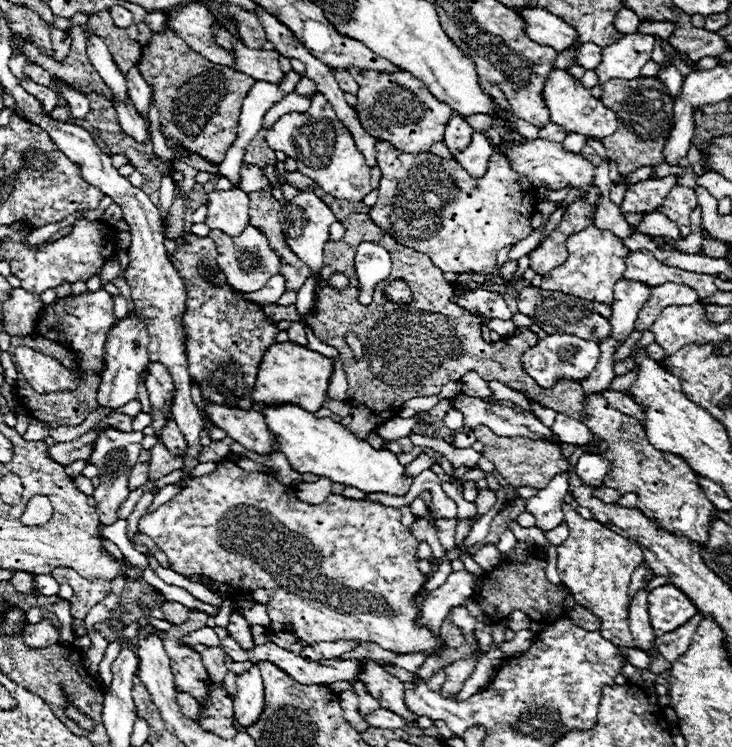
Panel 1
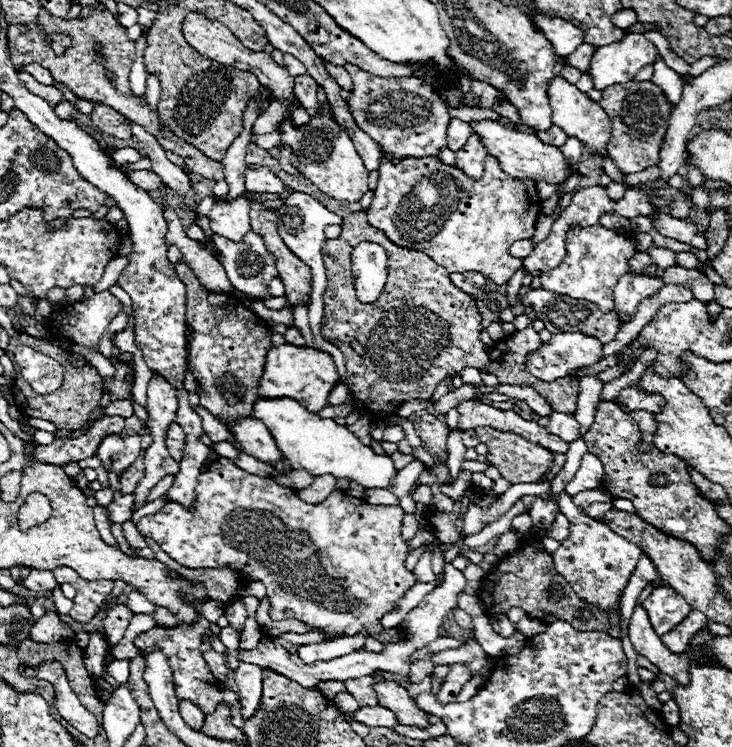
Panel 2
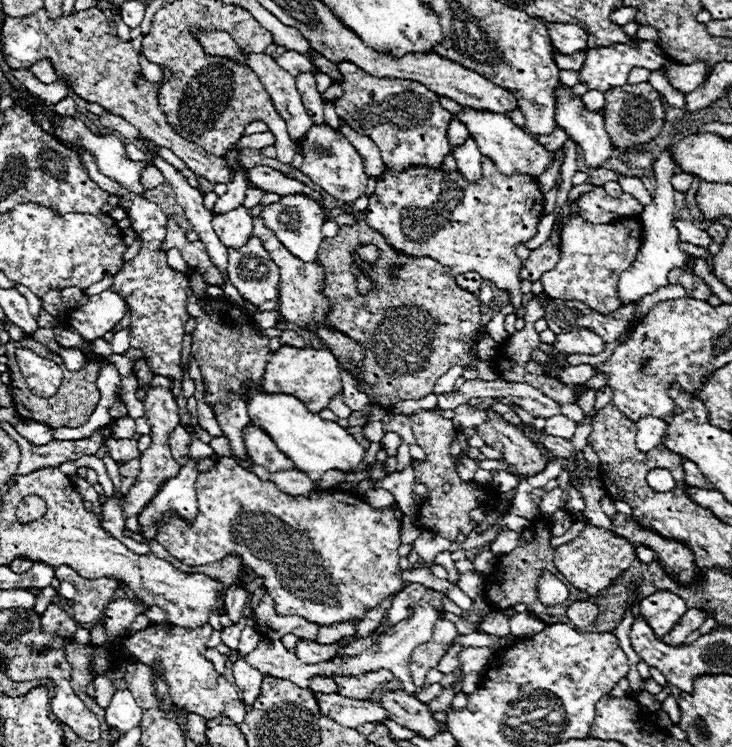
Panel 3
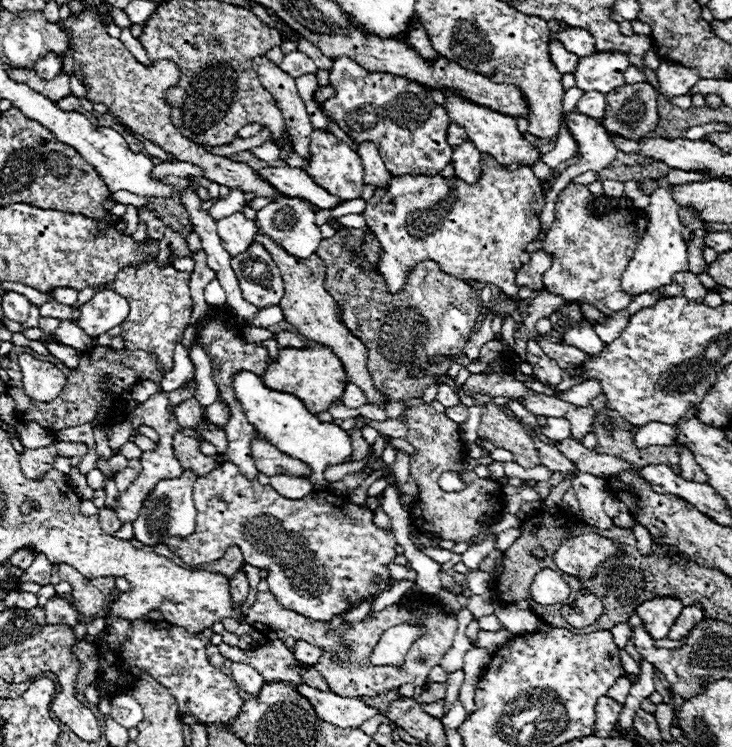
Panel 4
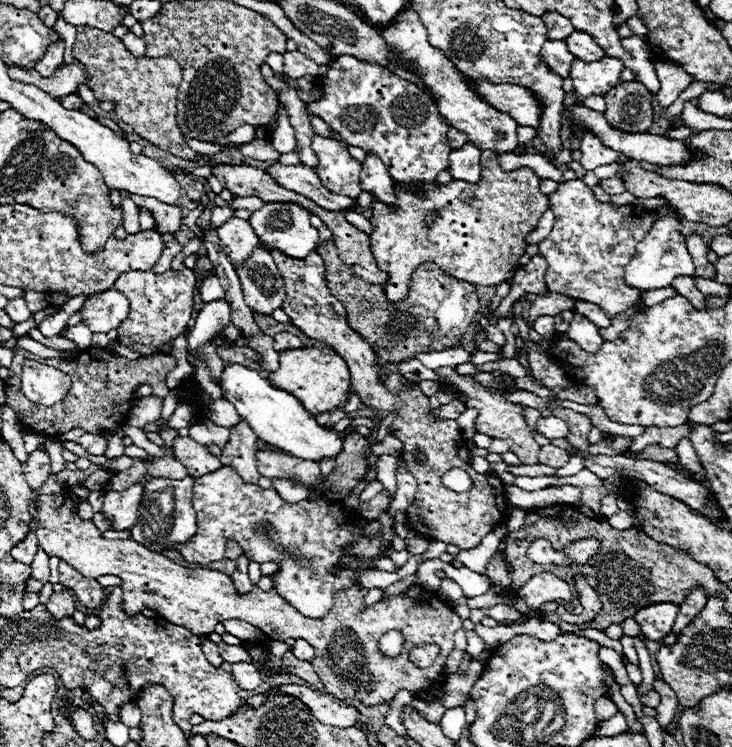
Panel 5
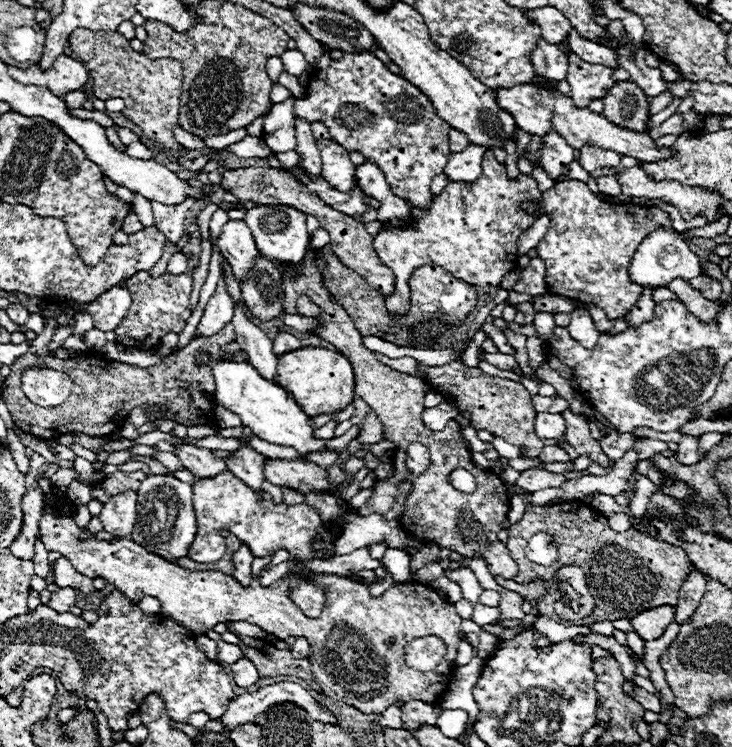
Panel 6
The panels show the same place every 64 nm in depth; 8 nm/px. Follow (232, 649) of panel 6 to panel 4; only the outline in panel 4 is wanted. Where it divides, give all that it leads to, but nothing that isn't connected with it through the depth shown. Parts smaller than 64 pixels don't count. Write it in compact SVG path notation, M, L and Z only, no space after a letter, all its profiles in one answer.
M272 640L265 644L258 643L252 650L242 650L236 646L228 646L224 642L218 648L226 660L246 662L254 666L264 676L264 680L290 680L294 684L302 682L298 674L298 660L284 646L282 640Z

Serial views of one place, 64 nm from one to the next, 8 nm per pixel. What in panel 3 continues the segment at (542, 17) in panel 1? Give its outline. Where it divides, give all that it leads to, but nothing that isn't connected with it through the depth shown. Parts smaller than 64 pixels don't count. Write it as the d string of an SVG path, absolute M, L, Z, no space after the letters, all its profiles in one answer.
M548 22L546 26L550 30L550 40L554 48L562 50L562 54L576 54L582 50L588 50L588 34L586 30L578 26L566 26L560 22Z

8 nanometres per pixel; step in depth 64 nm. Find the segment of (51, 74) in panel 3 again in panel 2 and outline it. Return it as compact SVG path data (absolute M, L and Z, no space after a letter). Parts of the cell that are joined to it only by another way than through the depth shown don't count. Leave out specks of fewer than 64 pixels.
M26 64L26 66L24 66L24 70L26 70L26 72L30 72L38 82L42 82L42 84L46 84L46 86L54 84L54 78L52 78L50 70L46 70L46 68L44 68L44 66L40 66L40 64Z

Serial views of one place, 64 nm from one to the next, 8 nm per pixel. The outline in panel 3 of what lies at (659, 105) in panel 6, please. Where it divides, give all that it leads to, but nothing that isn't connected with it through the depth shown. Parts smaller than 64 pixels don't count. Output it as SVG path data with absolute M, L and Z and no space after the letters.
M666 62L666 66L662 66L662 68L668 76L670 86L676 88L678 92L682 92L682 94L692 92L704 80L704 62L696 62L696 64L690 64L690 66Z

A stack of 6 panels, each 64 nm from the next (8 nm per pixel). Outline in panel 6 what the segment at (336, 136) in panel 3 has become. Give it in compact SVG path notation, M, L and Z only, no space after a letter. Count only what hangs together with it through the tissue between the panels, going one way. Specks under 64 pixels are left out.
M320 140L318 150L322 156L322 178L336 190L352 190L356 166L350 162L348 152L332 140Z

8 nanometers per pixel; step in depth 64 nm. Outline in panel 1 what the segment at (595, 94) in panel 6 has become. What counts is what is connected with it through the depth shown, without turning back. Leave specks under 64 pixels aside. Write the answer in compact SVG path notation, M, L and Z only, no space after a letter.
M624 34L618 42L602 48L602 60L596 66L598 84L612 78L634 80L640 76L642 66L650 60L654 50L654 36L650 34Z

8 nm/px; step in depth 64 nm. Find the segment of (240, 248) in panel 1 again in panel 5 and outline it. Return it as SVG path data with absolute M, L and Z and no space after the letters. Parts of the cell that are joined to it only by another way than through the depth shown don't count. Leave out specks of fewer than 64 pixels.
M258 248L254 250L254 254L248 258L242 268L236 269L236 273L241 282L241 288L246 300L246 304L260 316L270 316L272 310L280 308L282 302L284 302L284 282L280 278L280 272L278 272L278 266L274 264L270 252Z

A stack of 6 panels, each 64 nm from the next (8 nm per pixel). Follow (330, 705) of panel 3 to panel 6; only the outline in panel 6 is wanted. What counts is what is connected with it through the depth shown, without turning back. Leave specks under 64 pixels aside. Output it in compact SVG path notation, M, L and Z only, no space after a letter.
M280 682L280 684L264 686L252 694L236 696L234 700L230 700L226 714L218 720L224 724L226 730L234 730L242 724L252 722L258 714L266 712L270 706L286 704L286 702L300 706L318 722L324 722L324 724L336 722L334 716L326 708L322 708L320 702L316 702L316 698L308 690L304 690L302 686L298 686L294 682Z

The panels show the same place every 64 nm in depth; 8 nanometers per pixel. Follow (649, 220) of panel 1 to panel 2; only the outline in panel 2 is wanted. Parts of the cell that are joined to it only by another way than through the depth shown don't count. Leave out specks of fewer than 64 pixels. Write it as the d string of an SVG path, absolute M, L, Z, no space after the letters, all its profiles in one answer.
M660 214L660 218L654 222L654 228L662 236L674 238L674 240L684 242L684 244L692 244L698 250L706 250L706 246L708 246L704 234L690 220L678 220L678 218L672 218L668 214Z

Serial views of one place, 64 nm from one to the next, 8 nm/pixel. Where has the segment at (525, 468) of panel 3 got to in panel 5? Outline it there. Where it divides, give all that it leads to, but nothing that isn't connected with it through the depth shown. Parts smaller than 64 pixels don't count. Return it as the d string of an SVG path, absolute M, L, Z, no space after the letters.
M444 366L434 370L438 374L438 382L442 386L452 386L458 392L462 392L468 400L464 402L466 408L476 408L478 410L478 418L476 418L476 430L480 434L488 434L492 438L502 438L510 444L512 452L520 458L522 464L538 464L538 452L540 452L540 444L534 440L532 430L524 418L524 408L522 404L514 404L510 400L506 400L504 396L510 392L490 392L488 388L480 386L478 380L474 376L460 376L456 372L456 366Z

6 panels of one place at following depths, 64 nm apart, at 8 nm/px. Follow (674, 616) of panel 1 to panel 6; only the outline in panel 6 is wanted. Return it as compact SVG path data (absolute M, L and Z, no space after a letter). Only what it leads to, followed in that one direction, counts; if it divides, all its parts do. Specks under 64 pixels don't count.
M658 606L654 610L646 610L638 616L634 616L630 620L630 624L642 640L656 640L664 634L664 630L670 624L672 616L674 616L672 606Z

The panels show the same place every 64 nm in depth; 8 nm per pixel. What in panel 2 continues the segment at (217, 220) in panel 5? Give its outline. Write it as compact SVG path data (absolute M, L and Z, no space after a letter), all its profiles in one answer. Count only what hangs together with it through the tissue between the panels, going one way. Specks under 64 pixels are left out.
M256 100L250 102L250 106L246 108L246 114L244 114L244 132L232 142L232 146L228 148L222 164L226 168L226 182L228 182L228 194L226 198L228 200L234 200L238 198L240 194L246 192L246 186L244 186L244 172L246 172L246 162L244 162L244 152L246 152L246 146L250 144L250 136L252 136L252 124L254 120L258 118L258 110L256 110Z

